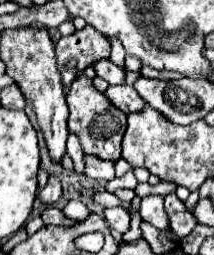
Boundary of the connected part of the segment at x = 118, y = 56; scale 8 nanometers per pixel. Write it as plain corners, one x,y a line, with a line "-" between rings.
111,37
109,38
109,41
111,43
111,56
110,60
119,66
120,68
125,68
125,49
123,48
121,42
119,41
118,38

